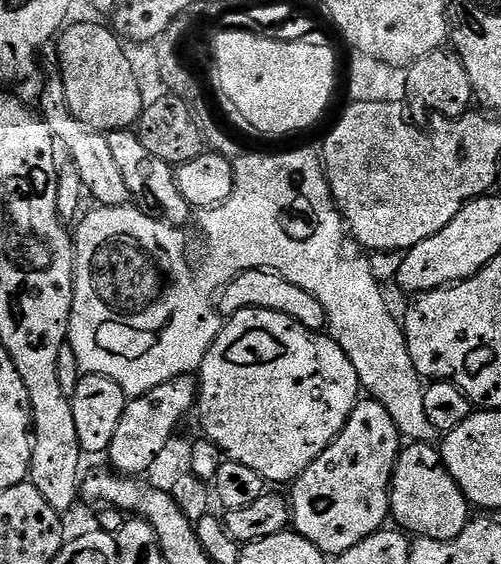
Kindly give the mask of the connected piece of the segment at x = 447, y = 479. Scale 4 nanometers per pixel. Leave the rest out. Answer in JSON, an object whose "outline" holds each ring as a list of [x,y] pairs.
{"outline":[[[411,443],[400,452],[391,476],[390,516],[400,530],[415,537],[452,541],[465,531],[473,516],[472,506],[443,466],[442,452],[434,444]]]}

